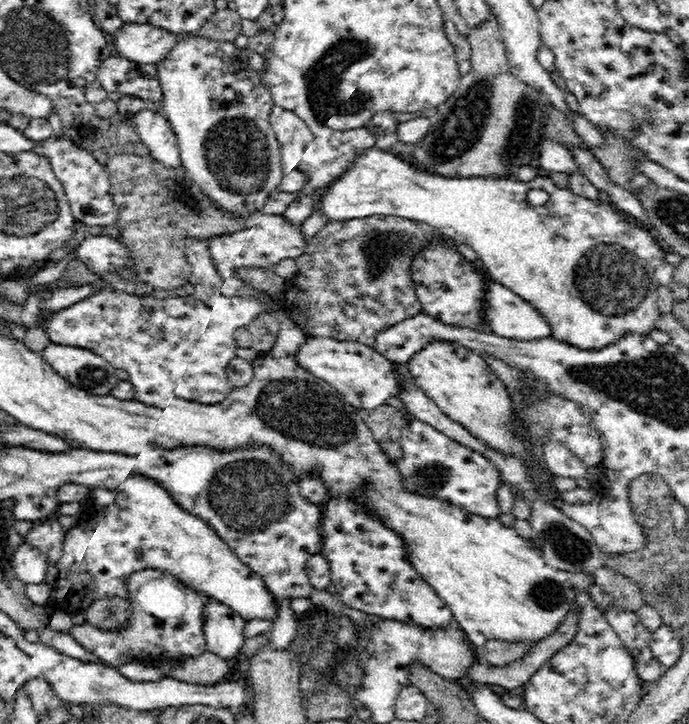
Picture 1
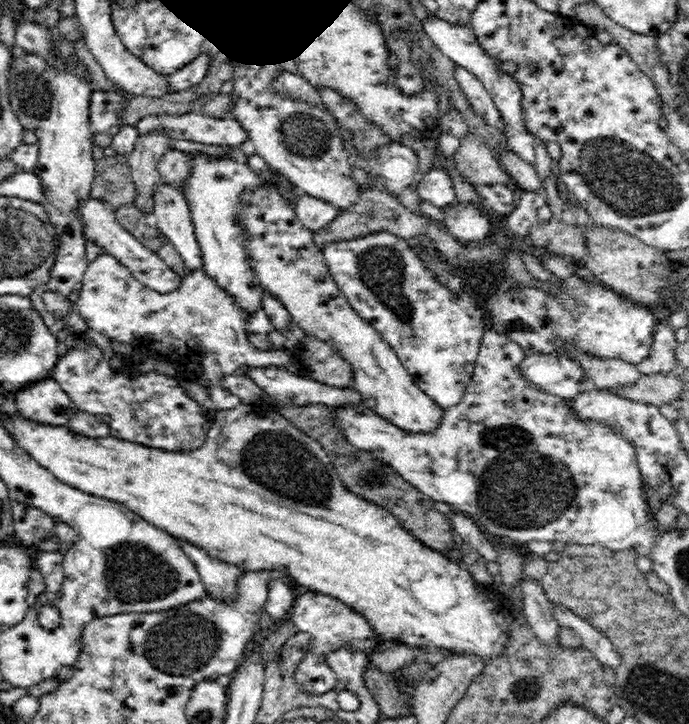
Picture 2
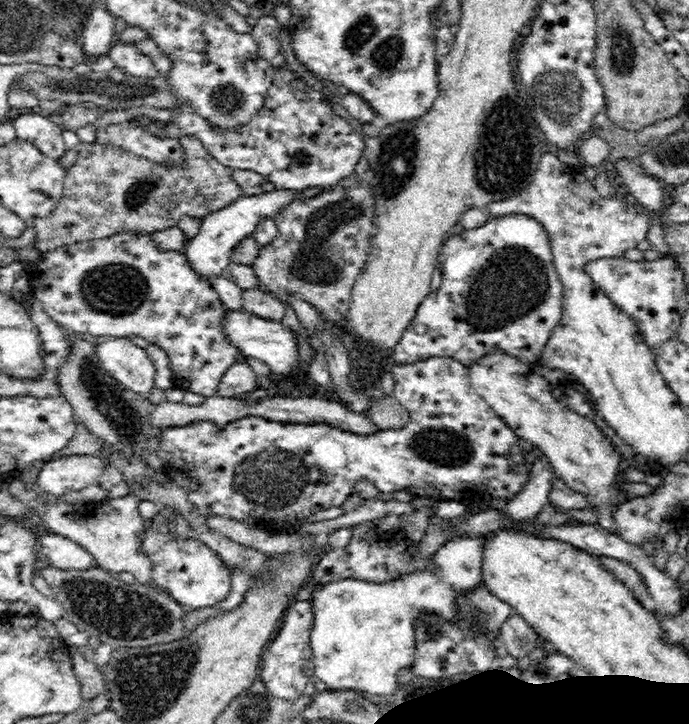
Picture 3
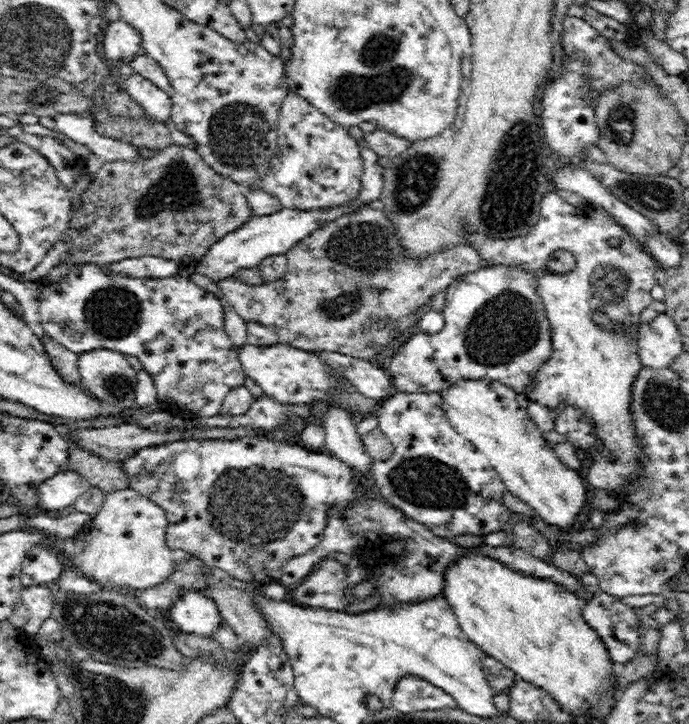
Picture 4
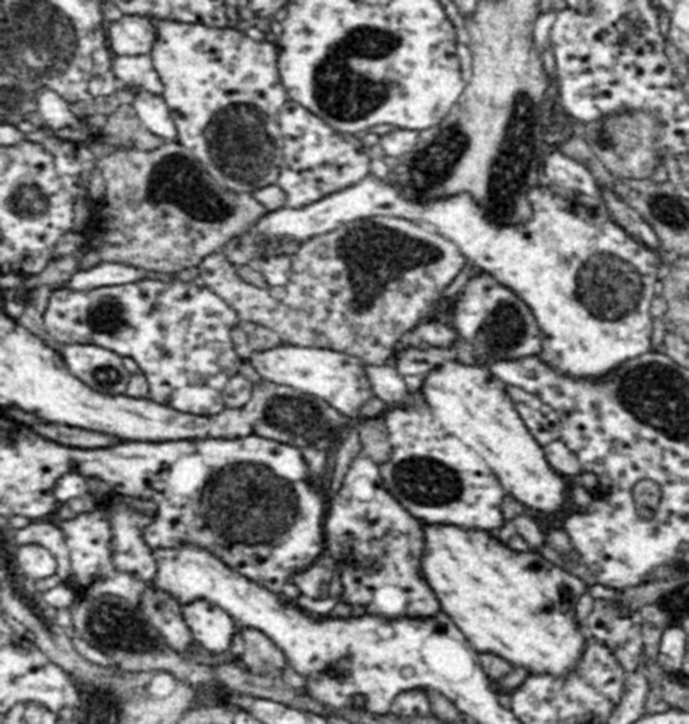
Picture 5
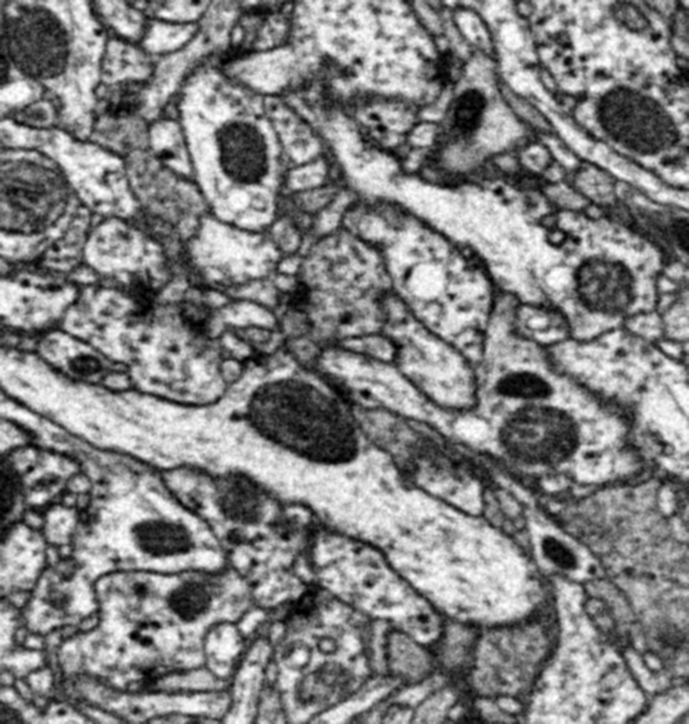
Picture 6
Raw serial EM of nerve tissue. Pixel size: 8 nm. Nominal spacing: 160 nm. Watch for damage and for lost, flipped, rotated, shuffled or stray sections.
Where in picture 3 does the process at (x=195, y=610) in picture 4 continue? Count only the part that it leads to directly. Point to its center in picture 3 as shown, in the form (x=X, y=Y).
(x=194, y=574)

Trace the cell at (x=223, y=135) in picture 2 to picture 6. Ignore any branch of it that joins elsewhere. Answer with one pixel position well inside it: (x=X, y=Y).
(x=350, y=11)

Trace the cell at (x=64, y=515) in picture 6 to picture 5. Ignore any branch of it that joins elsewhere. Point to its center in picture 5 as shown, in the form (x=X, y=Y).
(x=50, y=535)

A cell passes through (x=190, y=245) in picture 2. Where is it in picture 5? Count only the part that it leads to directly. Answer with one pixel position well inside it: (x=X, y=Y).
(x=152, y=108)

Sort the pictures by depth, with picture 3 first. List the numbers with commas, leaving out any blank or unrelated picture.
3, 4, 5, 1, 6, 2

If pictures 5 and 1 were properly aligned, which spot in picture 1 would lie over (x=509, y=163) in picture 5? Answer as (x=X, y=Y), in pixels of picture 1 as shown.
(x=513, y=156)

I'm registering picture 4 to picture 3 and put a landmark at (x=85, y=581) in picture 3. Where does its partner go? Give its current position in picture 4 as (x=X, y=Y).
(x=66, y=597)

